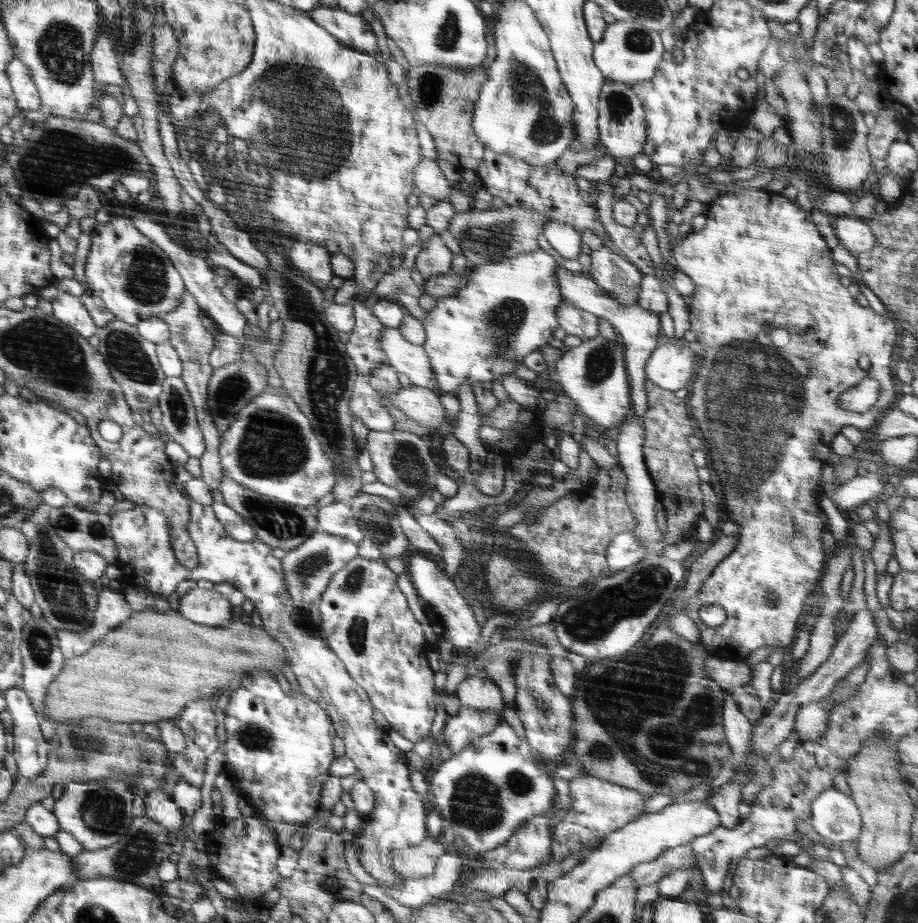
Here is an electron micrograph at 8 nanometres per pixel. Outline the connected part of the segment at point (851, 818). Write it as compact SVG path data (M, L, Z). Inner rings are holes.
M832 786L821 793L810 808L812 828L834 845L856 841L862 828L860 810L851 796Z

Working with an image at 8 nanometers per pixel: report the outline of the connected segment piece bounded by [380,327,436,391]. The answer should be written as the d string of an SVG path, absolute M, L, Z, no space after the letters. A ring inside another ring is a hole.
M387 327L380 333L380 344L389 364L400 376L405 374L410 384L436 391L430 360L423 346L408 342L400 331Z

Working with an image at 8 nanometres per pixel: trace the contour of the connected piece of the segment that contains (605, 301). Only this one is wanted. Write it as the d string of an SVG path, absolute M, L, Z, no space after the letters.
M562 266L556 268L556 279L558 279L558 289L560 289L560 295L562 300L572 303L573 306L578 306L596 317L604 318L610 322L611 326L614 326L618 336L620 336L620 342L625 345L624 358L626 368L631 381L631 413L638 415L638 417L644 417L648 410L648 403L646 398L646 362L648 358L652 356L652 352L658 346L656 338L661 334L661 314L651 312L641 308L637 303L632 306L628 304L618 303L614 297L610 297L610 293L600 287L592 275L588 273L580 272L573 273L568 271Z

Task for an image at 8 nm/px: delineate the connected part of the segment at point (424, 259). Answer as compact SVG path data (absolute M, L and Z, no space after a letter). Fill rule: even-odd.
M434 236L424 242L422 250L416 256L416 270L423 278L432 278L450 272L453 253L445 246L440 236Z

